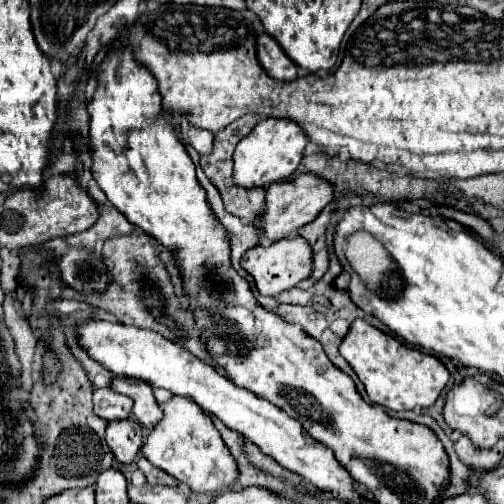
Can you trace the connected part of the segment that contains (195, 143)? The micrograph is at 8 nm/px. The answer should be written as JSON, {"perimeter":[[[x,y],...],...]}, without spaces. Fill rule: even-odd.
{"perimeter":[[[182,121],[180,127],[182,127],[182,139],[184,139],[188,145],[192,145],[200,155],[208,155],[208,153],[212,151],[212,137],[214,137],[212,131],[196,129],[196,127],[192,127],[188,121]]]}

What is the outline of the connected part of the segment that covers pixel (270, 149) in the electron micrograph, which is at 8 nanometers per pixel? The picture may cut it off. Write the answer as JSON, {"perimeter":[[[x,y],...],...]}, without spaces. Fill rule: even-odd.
{"perimeter":[[[262,119],[252,129],[252,133],[248,133],[248,137],[244,137],[236,145],[236,151],[234,151],[236,185],[240,185],[244,189],[254,189],[254,187],[266,189],[274,181],[288,179],[296,171],[296,167],[304,155],[306,143],[308,143],[308,139],[298,123],[288,121],[288,119]]]}

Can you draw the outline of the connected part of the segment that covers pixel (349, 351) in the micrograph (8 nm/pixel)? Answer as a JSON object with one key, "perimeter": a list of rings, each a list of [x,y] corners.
{"perimeter":[[[354,319],[348,335],[340,343],[340,355],[350,363],[358,379],[364,383],[370,401],[392,411],[432,407],[450,377],[440,359],[406,347],[398,339],[388,337],[384,331],[372,327],[364,319]]]}

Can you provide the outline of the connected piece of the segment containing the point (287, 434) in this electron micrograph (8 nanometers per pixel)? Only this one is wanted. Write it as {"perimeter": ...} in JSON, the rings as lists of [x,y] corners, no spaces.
{"perimeter":[[[110,321],[82,323],[78,327],[78,333],[80,345],[88,351],[88,355],[110,369],[114,375],[136,377],[150,383],[152,387],[164,387],[174,395],[194,399],[204,411],[216,415],[226,427],[242,433],[246,439],[258,445],[262,453],[276,459],[284,469],[298,473],[304,481],[312,483],[320,491],[330,491],[336,497],[348,499],[350,503],[360,503],[362,493],[354,489],[350,473],[336,461],[332,449],[310,437],[300,421],[288,417],[288,413],[284,413],[270,401],[256,397],[252,391],[238,387],[184,347],[176,345],[156,331]]]}

